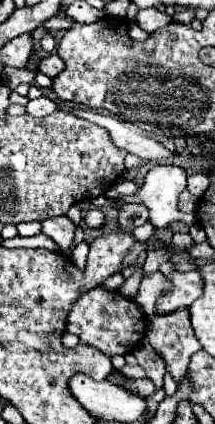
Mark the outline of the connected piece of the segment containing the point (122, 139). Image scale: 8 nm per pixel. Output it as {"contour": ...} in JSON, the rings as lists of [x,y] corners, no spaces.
{"contour":[[[90,110],[92,122],[108,128],[112,142],[130,152],[140,156],[144,162],[150,160],[164,160],[172,156],[172,152],[167,150],[158,140],[154,140],[149,134],[134,131],[134,124],[114,120],[112,116],[100,112],[100,110]]]}

